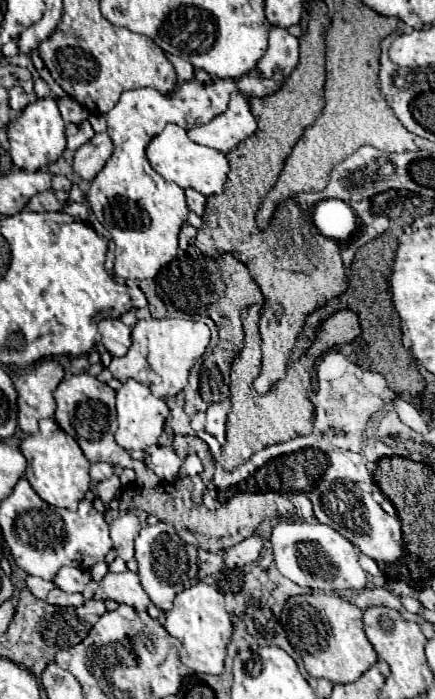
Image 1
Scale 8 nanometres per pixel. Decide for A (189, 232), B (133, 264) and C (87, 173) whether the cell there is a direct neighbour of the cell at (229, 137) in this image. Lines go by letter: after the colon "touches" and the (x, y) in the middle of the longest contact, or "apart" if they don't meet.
A: apart
B: touches (224, 110)
C: apart

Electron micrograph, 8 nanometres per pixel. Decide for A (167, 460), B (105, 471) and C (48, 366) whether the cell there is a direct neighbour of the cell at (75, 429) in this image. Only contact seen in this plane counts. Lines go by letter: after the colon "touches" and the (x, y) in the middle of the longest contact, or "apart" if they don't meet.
A: touches (151, 470)
B: touches (102, 461)
C: touches (53, 395)

